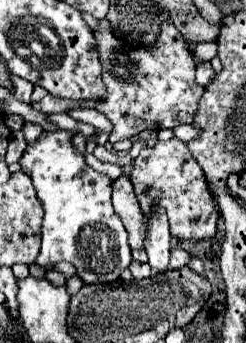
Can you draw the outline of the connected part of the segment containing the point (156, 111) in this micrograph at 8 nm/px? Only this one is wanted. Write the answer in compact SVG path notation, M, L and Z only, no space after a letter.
M167 17L161 21L161 31L155 39L153 45L133 45L129 39L123 39L119 35L115 35L111 23L107 19L99 19L97 29L93 31L95 41L97 41L97 51L99 51L99 59L103 65L103 83L107 87L107 97L93 101L93 99L83 99L83 101L73 101L73 99L61 99L55 95L45 95L41 101L31 103L33 109L39 109L43 113L67 113L73 109L95 109L99 113L103 113L111 123L113 123L113 133L109 135L111 143L123 141L123 139L131 139L133 135L141 133L141 131L159 131L159 129L173 129L181 123L191 123L195 113L197 113L197 105L199 99L203 97L205 89L197 85L195 81L195 61L193 61L193 53L187 49L185 45L185 37L177 31L177 27L173 25L173 21Z

